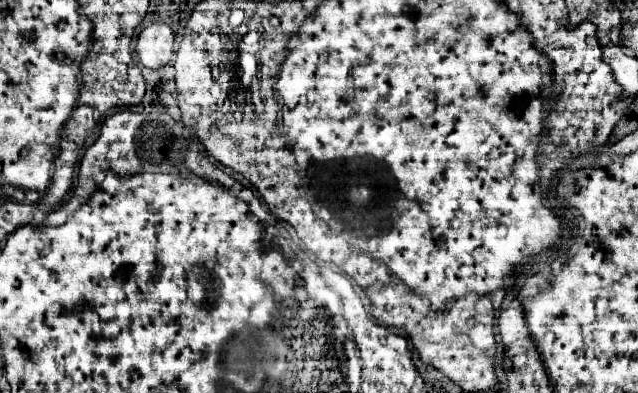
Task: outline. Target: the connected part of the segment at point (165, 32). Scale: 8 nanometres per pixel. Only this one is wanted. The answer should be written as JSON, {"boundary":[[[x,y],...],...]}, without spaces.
{"boundary":[[[151,24],[141,30],[137,38],[139,62],[147,68],[161,68],[171,60],[175,34],[167,24]]]}

